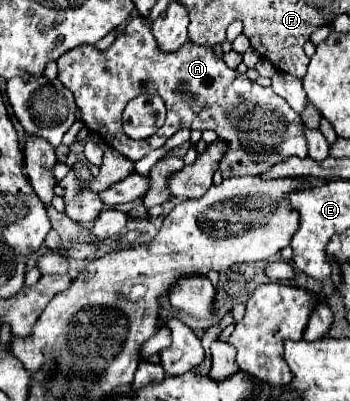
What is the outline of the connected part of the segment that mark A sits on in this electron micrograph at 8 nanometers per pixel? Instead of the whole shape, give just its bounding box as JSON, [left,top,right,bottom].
[57,18,307,178]

